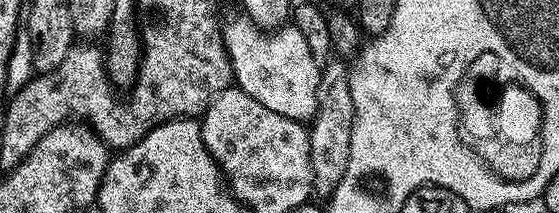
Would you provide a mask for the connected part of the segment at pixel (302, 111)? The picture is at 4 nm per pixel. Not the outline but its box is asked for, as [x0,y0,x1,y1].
[222,16,322,124]

